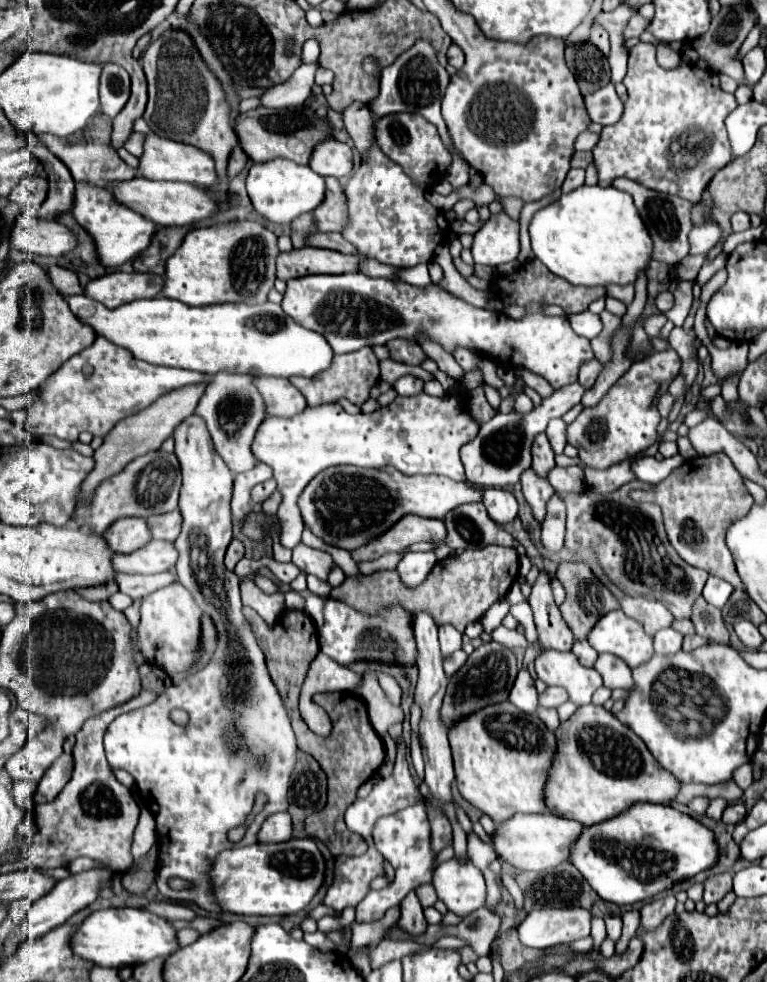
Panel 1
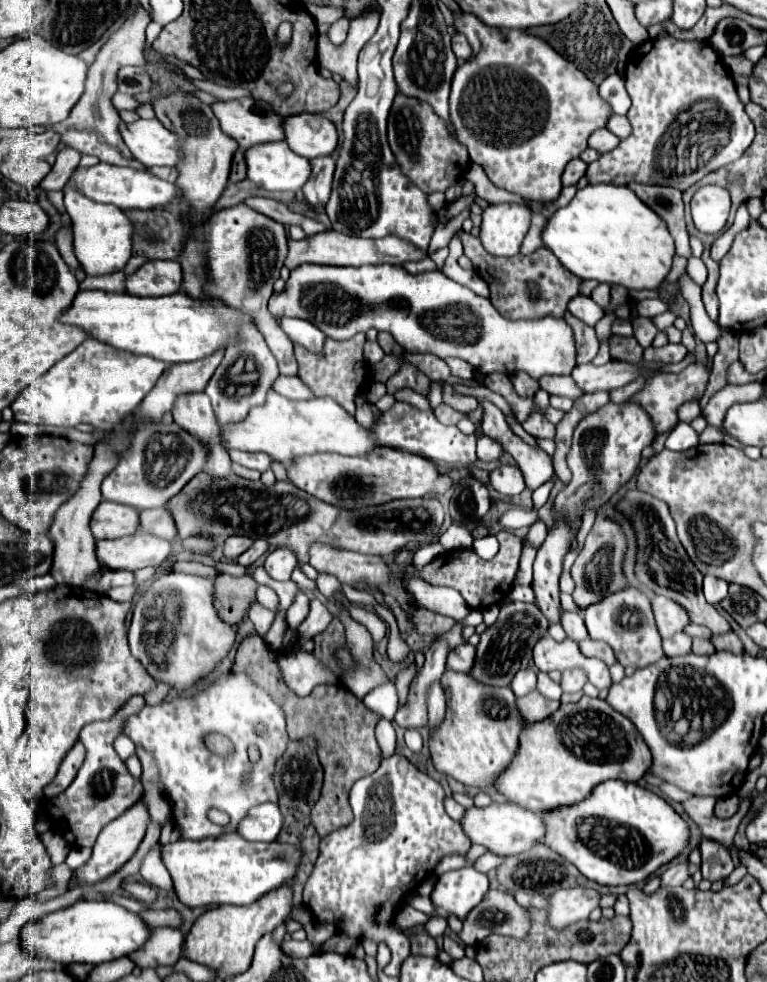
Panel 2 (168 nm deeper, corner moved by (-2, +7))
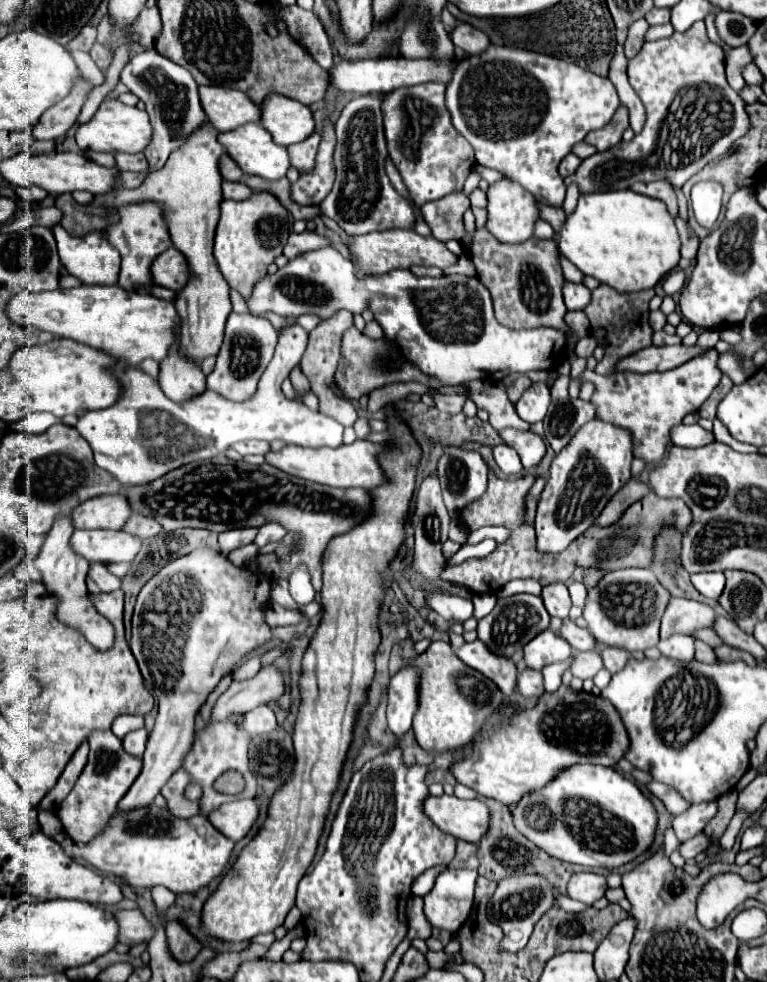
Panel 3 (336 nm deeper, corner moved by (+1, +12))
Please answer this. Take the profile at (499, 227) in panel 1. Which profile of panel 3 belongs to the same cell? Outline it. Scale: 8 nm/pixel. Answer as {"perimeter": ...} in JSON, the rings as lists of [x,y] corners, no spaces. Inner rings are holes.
{"perimeter":[[[503,178],[495,182],[487,190],[487,230],[505,244],[521,244],[533,236],[533,224],[539,218],[539,210],[535,206],[535,198],[531,192],[521,188],[517,182]]]}

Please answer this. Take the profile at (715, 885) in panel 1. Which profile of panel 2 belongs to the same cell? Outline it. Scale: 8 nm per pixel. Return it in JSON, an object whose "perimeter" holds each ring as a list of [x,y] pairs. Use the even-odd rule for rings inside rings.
{"perimeter":[[[702,839],[700,851],[702,851],[702,877],[704,879],[716,881],[716,879],[728,877],[734,871],[730,849],[724,843]]]}

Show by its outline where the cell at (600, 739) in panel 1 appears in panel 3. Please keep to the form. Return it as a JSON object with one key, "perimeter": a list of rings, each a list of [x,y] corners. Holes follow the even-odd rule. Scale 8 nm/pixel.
{"perimeter":[[[561,686],[553,694],[545,692],[533,710],[515,714],[503,726],[497,726],[497,722],[499,710],[485,722],[485,736],[475,746],[473,756],[465,762],[457,762],[451,772],[457,782],[507,806],[513,806],[521,796],[543,788],[569,766],[615,766],[629,752],[627,730],[615,706],[603,696],[573,692],[569,686]]]}

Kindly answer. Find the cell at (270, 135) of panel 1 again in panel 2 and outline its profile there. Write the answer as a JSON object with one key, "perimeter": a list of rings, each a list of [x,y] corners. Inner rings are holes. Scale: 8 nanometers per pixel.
{"perimeter":[[[240,97],[234,101],[216,101],[210,107],[224,133],[228,133],[242,149],[268,141],[284,141],[284,117],[272,113],[272,107],[266,101]]]}

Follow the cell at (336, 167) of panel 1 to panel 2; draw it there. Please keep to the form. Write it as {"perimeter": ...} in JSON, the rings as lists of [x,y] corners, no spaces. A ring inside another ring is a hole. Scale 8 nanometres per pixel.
{"perimeter":[[[288,115],[282,121],[282,129],[290,149],[306,159],[330,155],[338,145],[336,127],[322,115]]]}

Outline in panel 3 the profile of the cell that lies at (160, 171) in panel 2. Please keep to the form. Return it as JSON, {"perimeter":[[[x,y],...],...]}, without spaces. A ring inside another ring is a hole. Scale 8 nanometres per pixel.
{"perimeter":[[[147,50],[133,56],[121,72],[121,82],[129,88],[129,92],[133,92],[139,100],[145,102],[147,112],[151,114],[153,140],[143,154],[149,162],[149,170],[155,172],[163,168],[169,154],[179,148],[183,140],[189,138],[193,130],[197,130],[197,126],[205,122],[205,112],[199,102],[199,86],[183,66],[177,66],[155,50]]]}

